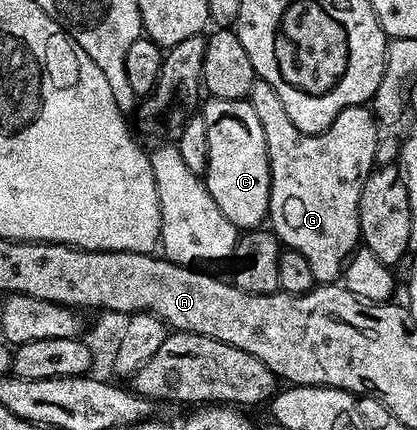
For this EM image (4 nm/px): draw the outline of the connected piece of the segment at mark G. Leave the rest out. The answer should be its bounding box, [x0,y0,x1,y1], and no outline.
[250,79,378,284]

